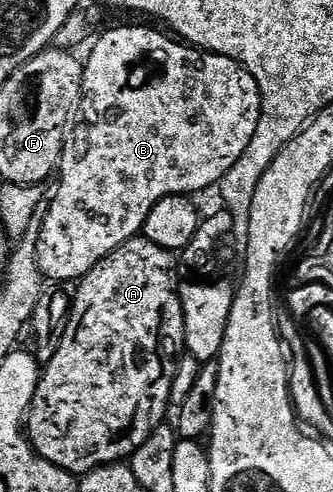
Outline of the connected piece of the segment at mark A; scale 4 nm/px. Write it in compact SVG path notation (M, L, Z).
M136 236L102 258L95 267L84 276L78 283L78 290L74 302L71 306L70 318L67 319L67 327L64 330L63 338L60 339L60 346L56 350L56 355L42 367L39 375L39 386L35 390L35 395L31 401L31 409L28 410L25 419L25 433L31 440L31 445L35 451L45 460L52 462L57 468L67 470L70 474L82 476L96 470L98 466L110 466L122 463L130 459L131 455L149 440L152 432L161 425L164 425L163 418L171 406L170 392L173 388L176 367L180 357L184 353L185 343L183 341L183 305L179 299L177 289L177 258L174 253L157 244L153 244L148 238Z

